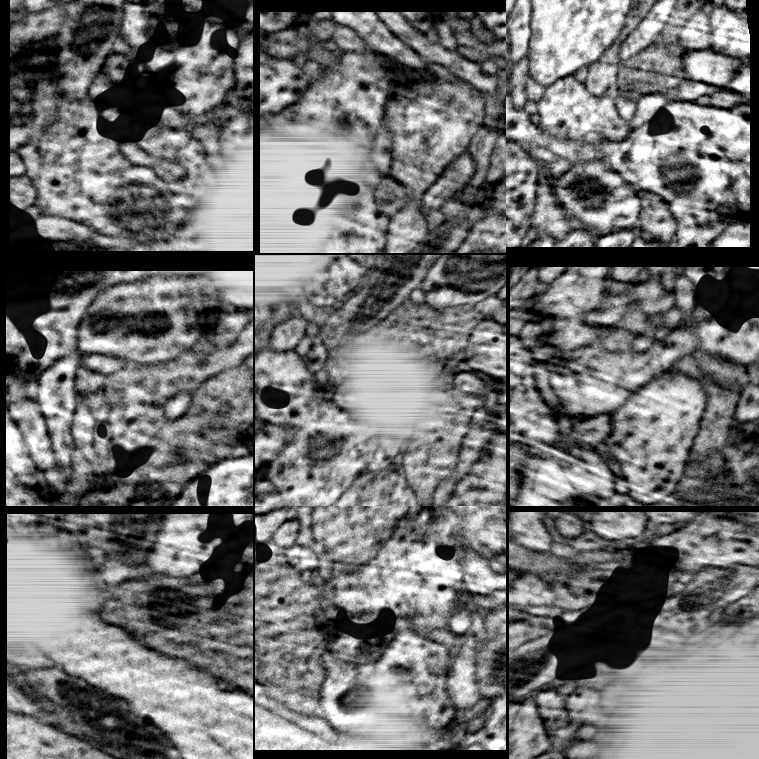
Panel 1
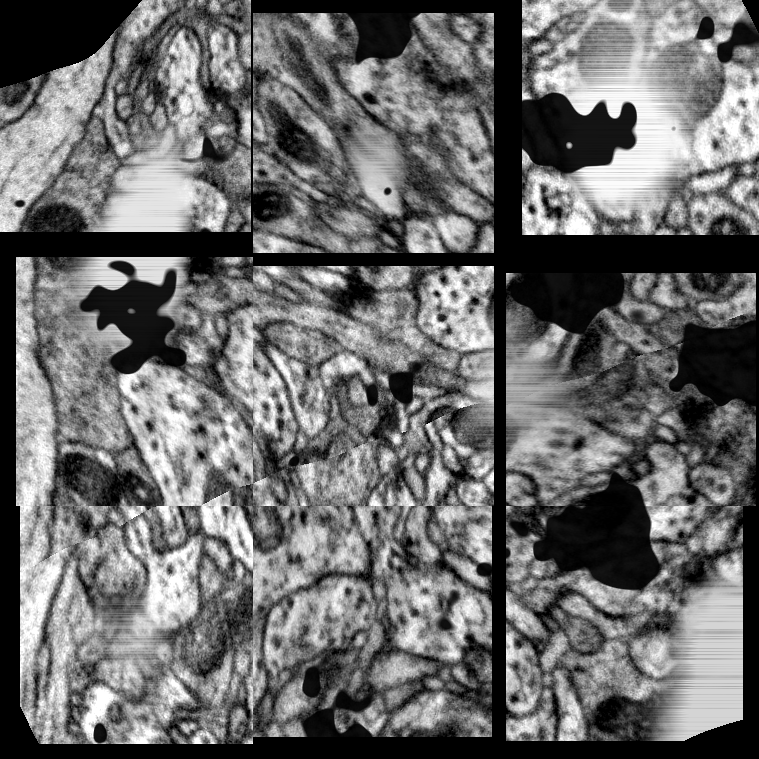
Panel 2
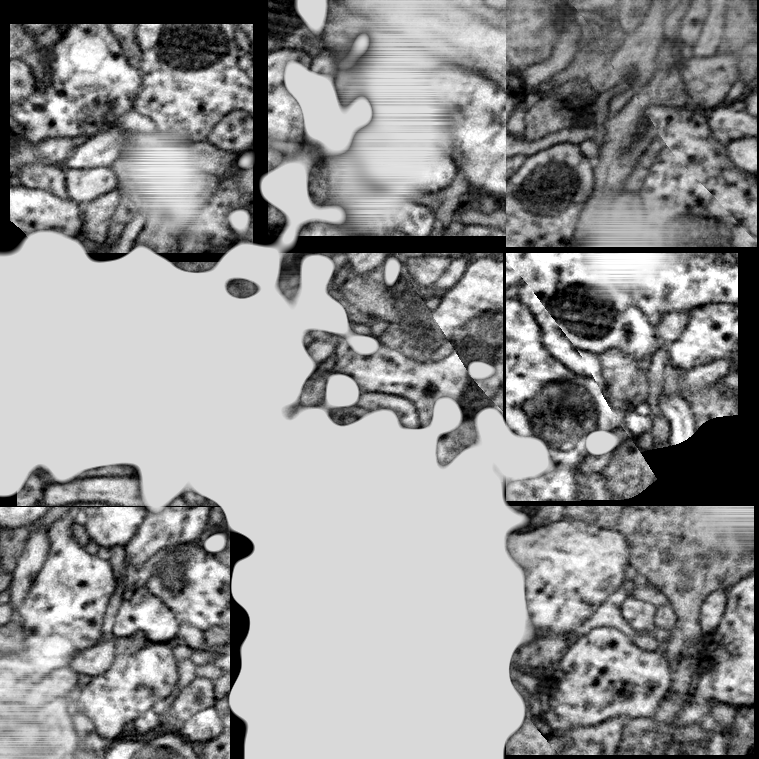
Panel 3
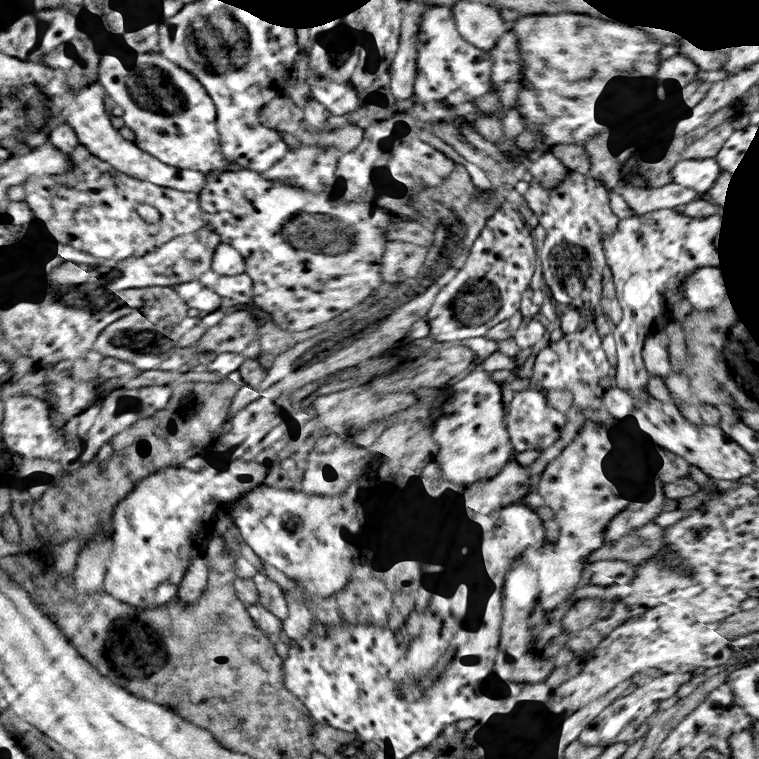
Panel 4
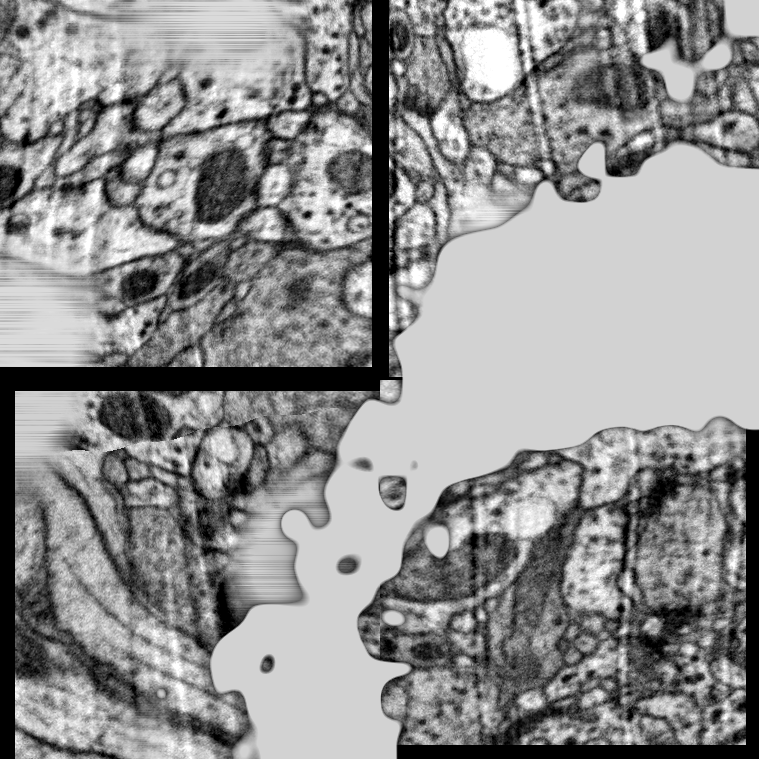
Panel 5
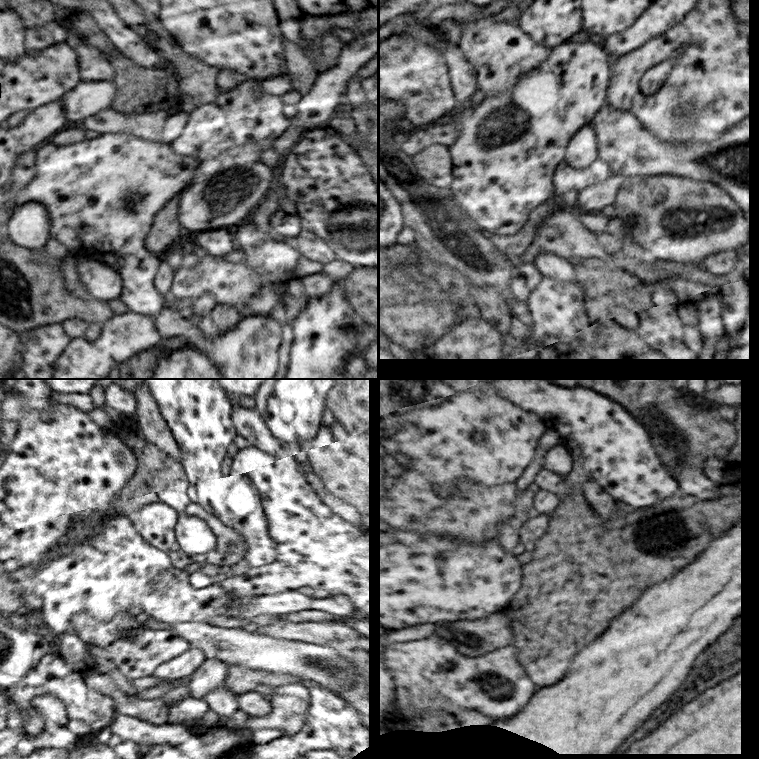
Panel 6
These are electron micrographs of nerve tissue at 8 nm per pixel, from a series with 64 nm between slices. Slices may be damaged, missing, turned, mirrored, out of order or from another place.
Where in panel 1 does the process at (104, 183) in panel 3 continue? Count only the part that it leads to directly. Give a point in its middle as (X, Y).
(710, 67)

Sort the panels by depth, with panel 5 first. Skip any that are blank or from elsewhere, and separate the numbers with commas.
5, 2, 3, 4, 6, 1

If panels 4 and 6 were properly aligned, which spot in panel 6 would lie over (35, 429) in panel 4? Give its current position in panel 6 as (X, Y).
(741, 344)

